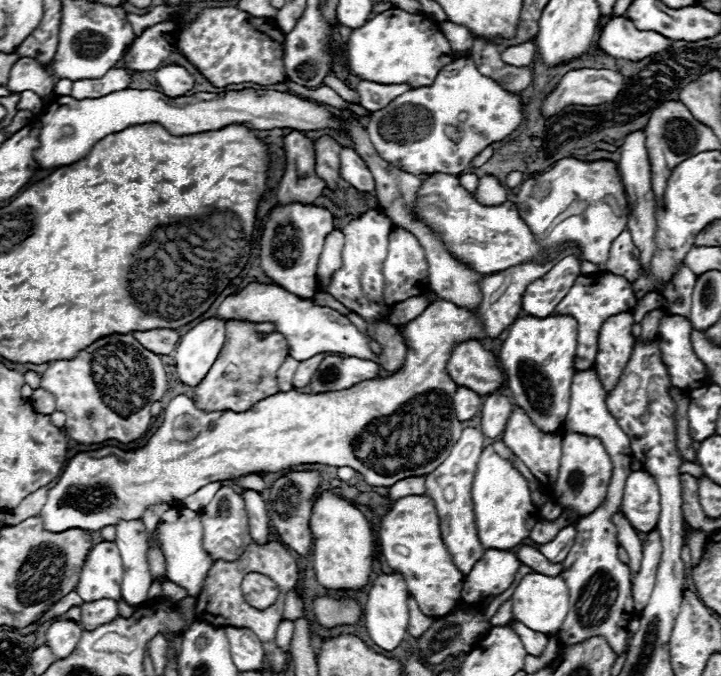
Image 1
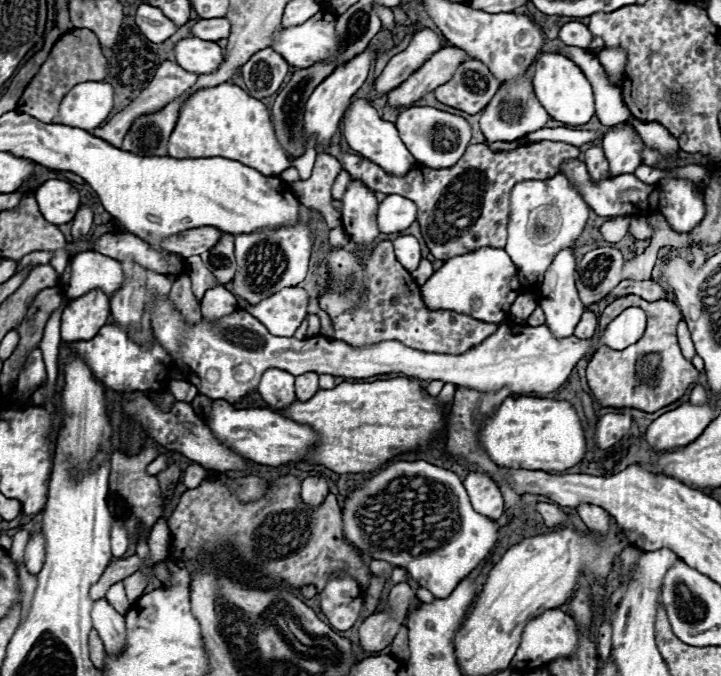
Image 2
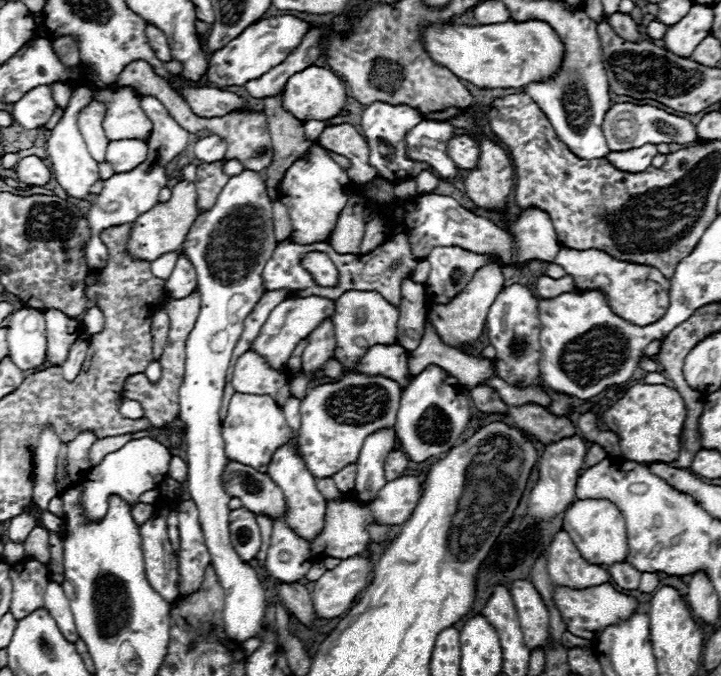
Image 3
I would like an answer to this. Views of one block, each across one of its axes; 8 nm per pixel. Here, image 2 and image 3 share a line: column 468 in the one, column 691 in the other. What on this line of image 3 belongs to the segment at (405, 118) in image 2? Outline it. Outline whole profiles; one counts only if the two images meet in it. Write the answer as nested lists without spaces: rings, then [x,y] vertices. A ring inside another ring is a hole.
[[[620,102],[612,104],[610,110],[604,116],[604,138],[608,142],[610,150],[622,150],[622,148],[638,148],[642,144],[698,144],[704,140],[698,140],[696,128],[680,116],[668,114],[656,106],[648,104],[630,104]]]

